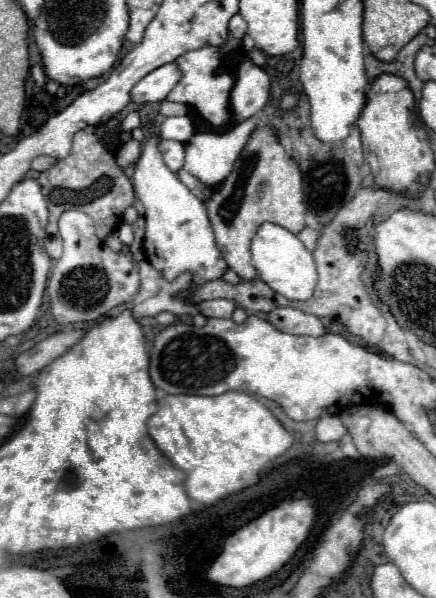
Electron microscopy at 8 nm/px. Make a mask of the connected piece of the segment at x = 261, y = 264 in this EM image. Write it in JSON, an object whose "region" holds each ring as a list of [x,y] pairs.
{"region":[[[263,224],[251,242],[251,264],[259,278],[269,284],[277,294],[289,300],[309,300],[317,286],[317,270],[313,254],[303,246],[303,242],[289,230],[277,224]]]}

